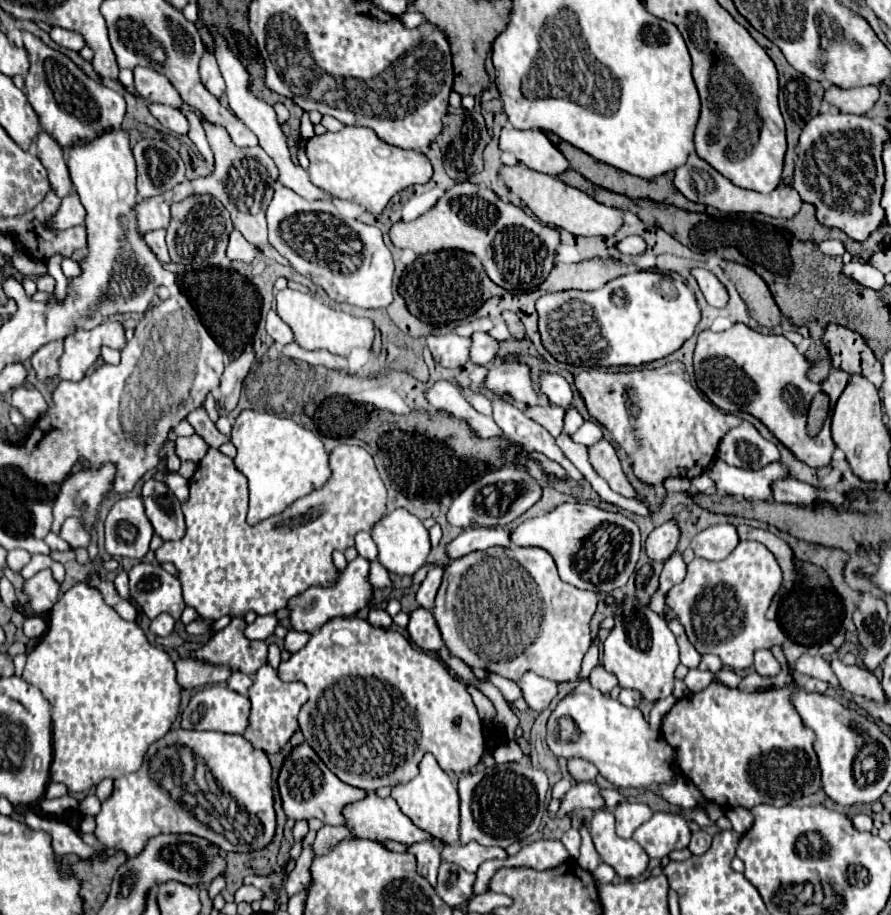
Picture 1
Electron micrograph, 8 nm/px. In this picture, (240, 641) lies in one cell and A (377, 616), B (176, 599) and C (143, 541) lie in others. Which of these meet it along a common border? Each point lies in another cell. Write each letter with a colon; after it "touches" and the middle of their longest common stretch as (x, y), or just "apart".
A: apart
B: apart
C: apart

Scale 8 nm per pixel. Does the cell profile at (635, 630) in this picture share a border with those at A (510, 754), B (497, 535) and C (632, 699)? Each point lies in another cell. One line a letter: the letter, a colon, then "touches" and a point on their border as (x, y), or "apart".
A: apart
B: apart
C: touches (634, 689)

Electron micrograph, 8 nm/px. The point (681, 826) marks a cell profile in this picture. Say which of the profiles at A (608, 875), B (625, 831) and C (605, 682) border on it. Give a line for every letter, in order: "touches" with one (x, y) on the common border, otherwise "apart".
A: apart
B: touches (641, 824)
C: apart

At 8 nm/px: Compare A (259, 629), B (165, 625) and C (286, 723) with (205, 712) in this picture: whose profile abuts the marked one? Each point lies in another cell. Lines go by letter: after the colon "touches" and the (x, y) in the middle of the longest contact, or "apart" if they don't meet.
A: apart
B: apart
C: touches (248, 714)

